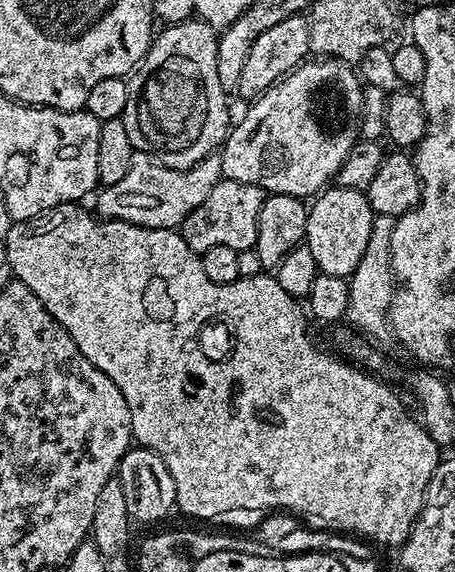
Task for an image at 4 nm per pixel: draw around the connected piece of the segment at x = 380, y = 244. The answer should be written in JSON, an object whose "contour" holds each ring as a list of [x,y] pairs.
{"contour":[[[377,215],[372,219],[370,238],[366,243],[366,253],[362,253],[362,261],[358,261],[358,269],[348,279],[349,309],[347,322],[357,332],[363,333],[369,340],[389,338],[390,324],[388,310],[392,307],[394,280],[392,277],[392,254],[390,239],[397,218],[393,215]]]}

